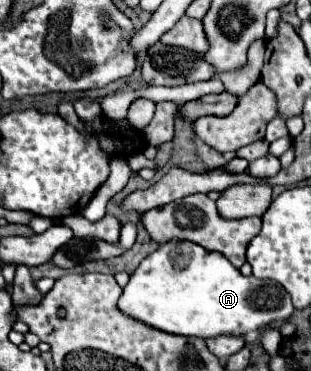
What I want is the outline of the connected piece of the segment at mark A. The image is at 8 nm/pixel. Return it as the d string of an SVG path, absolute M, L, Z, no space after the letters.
M167 241L131 273L117 309L165 333L209 339L215 335L245 335L247 331L259 331L263 325L287 321L293 303L279 283L241 275L217 251L207 251L191 241Z

